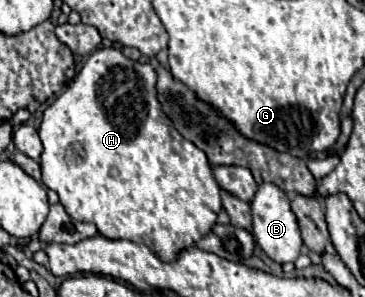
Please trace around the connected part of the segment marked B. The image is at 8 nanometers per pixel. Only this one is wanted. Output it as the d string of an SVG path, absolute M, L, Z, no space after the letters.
M261 184L253 202L251 202L251 214L253 214L253 236L259 244L259 248L275 262L285 264L285 262L295 262L301 254L303 238L299 232L297 218L291 210L291 202L287 194L275 186L275 184Z

